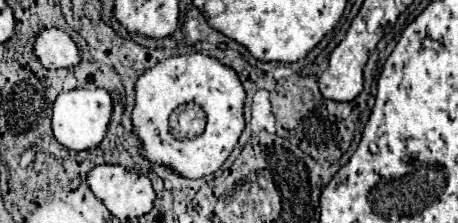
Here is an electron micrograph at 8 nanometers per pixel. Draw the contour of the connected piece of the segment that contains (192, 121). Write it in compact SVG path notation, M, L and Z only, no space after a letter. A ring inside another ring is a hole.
M196 51L162 59L136 81L132 121L134 131L142 141L142 155L152 163L170 165L176 173L190 179L216 173L238 145L244 131L244 99L246 93L236 71L216 57Z

